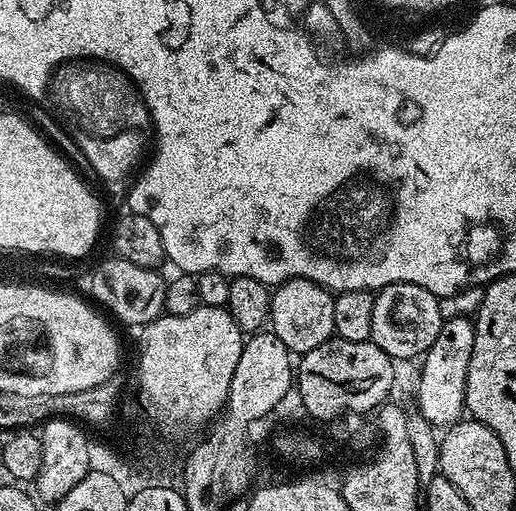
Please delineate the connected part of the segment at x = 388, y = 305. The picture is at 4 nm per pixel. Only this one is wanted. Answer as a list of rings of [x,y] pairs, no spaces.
[[[388,284],[383,290],[374,294],[374,304],[372,306],[372,332],[370,341],[385,352],[389,358],[401,360],[401,358],[414,358],[425,355],[426,350],[436,340],[444,321],[442,314],[443,303],[428,288],[420,288],[420,284]]]

